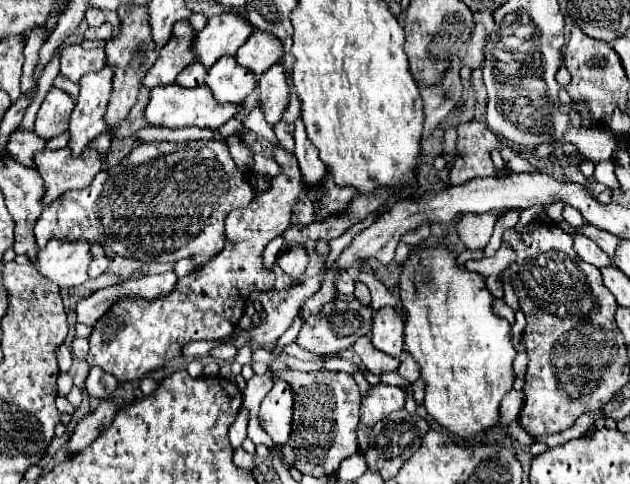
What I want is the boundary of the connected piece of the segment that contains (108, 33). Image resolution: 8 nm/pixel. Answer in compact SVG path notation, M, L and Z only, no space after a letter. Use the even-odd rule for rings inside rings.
M106 21L104 25L100 25L100 27L90 27L86 33L84 33L84 37L86 39L104 39L104 41L108 41L110 37L112 37L112 25Z

